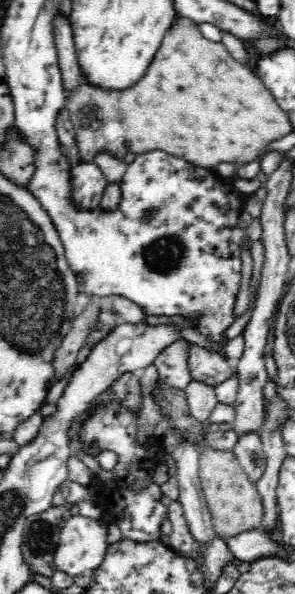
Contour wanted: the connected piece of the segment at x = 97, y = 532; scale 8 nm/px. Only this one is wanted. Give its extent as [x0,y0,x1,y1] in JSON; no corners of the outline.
[54,514,109,577]

